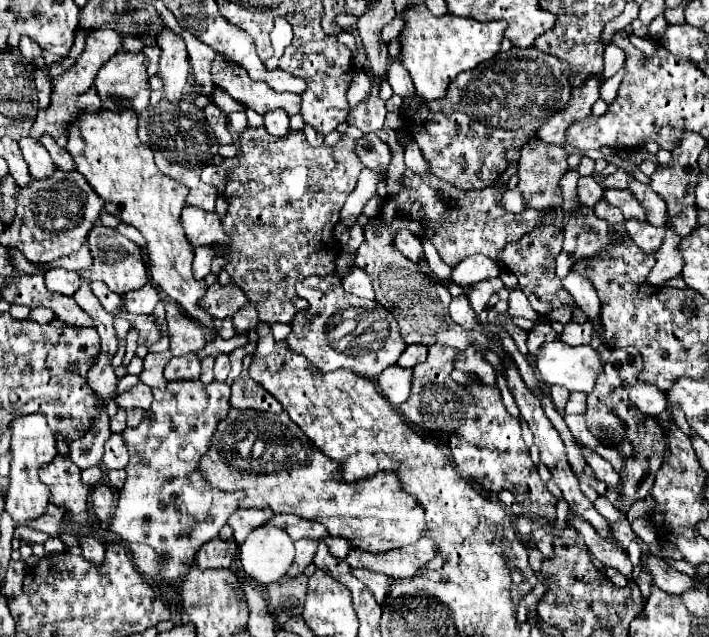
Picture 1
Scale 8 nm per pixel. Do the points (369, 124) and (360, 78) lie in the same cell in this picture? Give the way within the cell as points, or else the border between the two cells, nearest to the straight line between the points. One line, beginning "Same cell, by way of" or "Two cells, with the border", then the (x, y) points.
Two cells, with the border (350, 110), (355, 109), (357, 105), (360, 105), (362, 102), (368, 100), (370, 94), (372, 93), (373, 82)

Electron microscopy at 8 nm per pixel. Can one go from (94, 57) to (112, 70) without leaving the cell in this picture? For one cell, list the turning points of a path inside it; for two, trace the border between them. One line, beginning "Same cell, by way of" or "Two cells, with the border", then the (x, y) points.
Two cells, with the border (102, 106), (102, 101), (95, 87), (95, 77), (99, 69), (107, 61), (110, 61), (111, 57), (115, 56), (115, 53), (121, 50)

